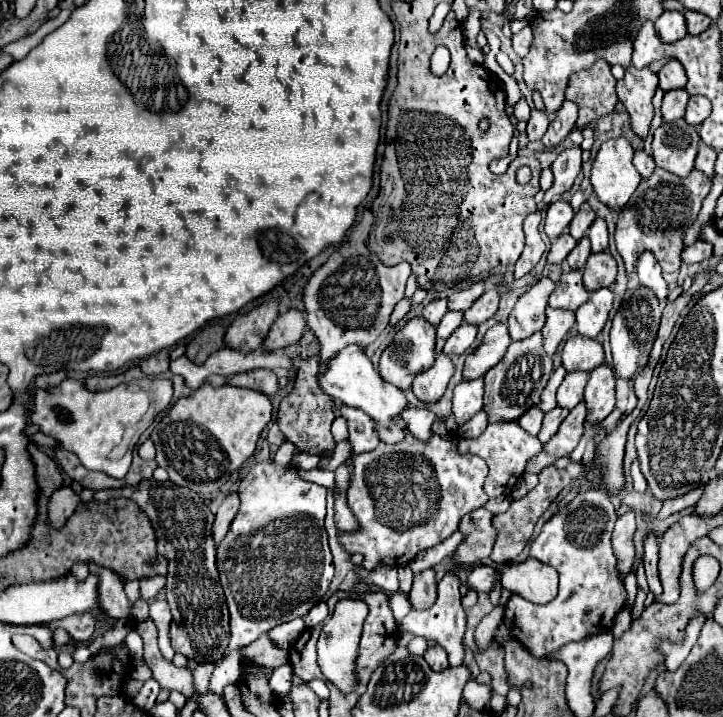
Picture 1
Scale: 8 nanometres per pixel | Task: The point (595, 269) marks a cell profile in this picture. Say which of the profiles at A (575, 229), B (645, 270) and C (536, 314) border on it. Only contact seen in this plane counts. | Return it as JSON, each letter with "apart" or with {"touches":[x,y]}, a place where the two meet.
{"A":"apart","B":"apart","C":"apart"}

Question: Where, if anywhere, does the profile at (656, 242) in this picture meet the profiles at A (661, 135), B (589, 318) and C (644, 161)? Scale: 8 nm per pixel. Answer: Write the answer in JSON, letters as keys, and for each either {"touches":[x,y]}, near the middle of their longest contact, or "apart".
{"A":{"touches":[674,173]},"B":"apart","C":{"touches":[650,175]}}

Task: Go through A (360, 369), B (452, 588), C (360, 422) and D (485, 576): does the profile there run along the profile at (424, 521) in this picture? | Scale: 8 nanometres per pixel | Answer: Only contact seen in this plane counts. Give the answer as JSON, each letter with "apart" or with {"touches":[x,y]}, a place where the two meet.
{"A":{"touches":[397,442]},"B":"apart","C":{"touches":[367,450]},"D":"apart"}

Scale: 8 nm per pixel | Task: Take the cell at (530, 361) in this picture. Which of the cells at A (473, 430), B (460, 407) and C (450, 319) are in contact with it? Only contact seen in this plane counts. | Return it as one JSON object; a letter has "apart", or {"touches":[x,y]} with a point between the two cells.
{"A":{"touches":[487,415]},"B":{"touches":[483,393]},"C":"apart"}

